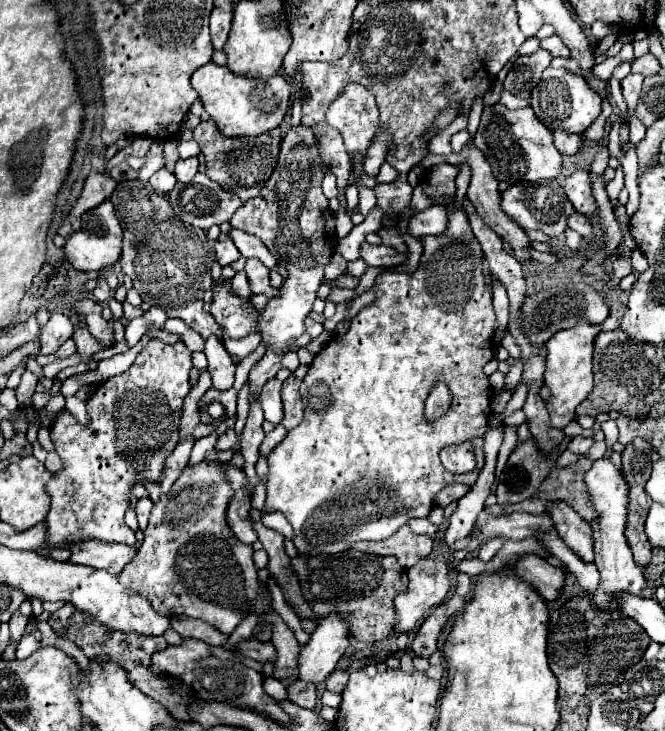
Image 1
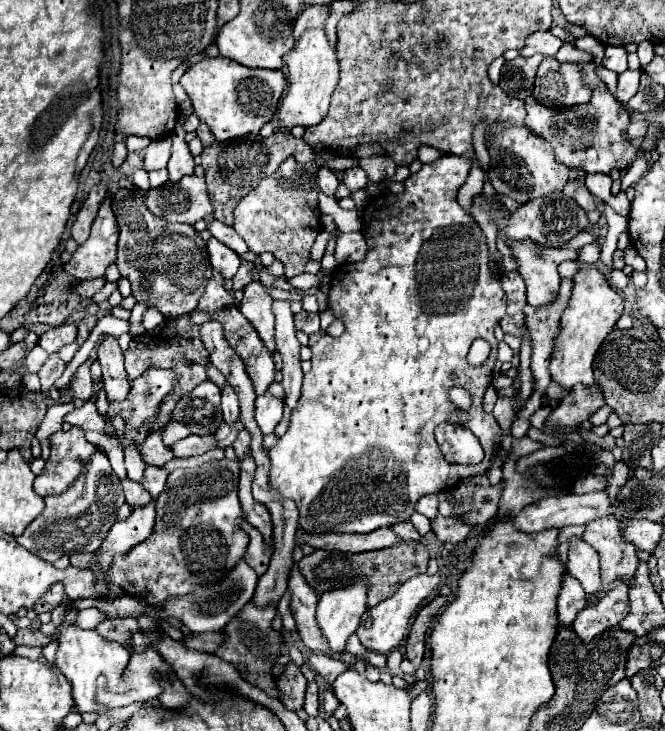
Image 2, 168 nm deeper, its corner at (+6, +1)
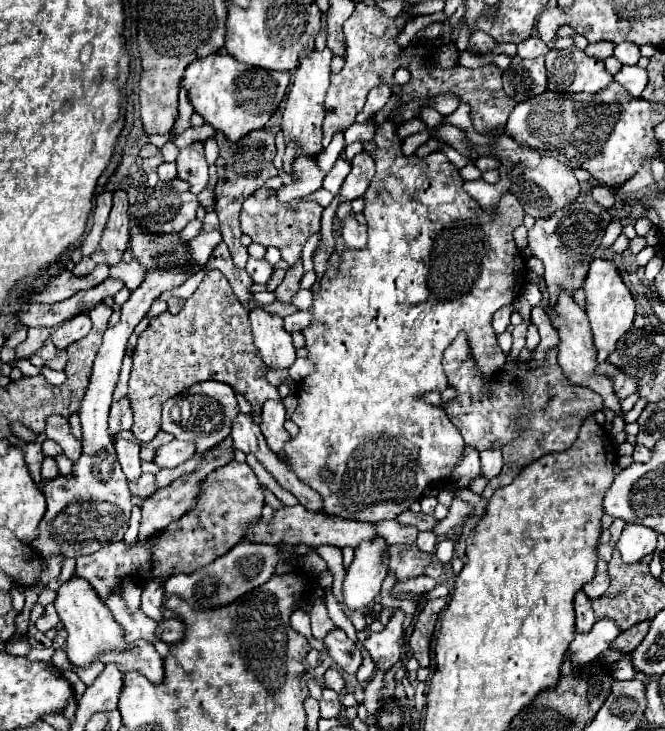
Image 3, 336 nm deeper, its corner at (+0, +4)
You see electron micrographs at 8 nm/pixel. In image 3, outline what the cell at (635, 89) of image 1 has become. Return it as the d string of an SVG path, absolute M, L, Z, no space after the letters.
M622 66L622 70L614 76L614 80L620 82L632 96L640 96L647 86L648 75L646 69L638 66Z

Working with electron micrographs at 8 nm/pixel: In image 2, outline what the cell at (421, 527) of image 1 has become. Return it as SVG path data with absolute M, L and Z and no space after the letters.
M410 521L396 523L396 525L392 525L392 529L394 529L396 535L400 535L404 541L420 541L420 533L414 529L414 525L412 525Z

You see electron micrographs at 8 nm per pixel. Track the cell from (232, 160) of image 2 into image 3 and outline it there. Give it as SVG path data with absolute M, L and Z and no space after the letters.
M254 130L250 134L246 134L242 140L238 140L236 144L226 140L226 136L222 136L222 132L216 134L216 142L218 146L224 150L224 156L218 158L216 162L216 168L218 168L218 186L216 186L216 204L214 204L214 210L218 214L218 220L220 220L220 232L224 236L224 242L228 244L230 248L230 254L232 254L232 260L236 264L236 268L244 268L246 266L246 260L248 260L248 250L240 244L240 236L242 236L242 230L240 230L240 222L238 222L238 216L240 216L240 208L242 208L242 202L252 194L256 192L268 178L276 176L278 170L274 168L272 160L274 160L274 154L276 154L276 144L274 144L274 134L270 130Z

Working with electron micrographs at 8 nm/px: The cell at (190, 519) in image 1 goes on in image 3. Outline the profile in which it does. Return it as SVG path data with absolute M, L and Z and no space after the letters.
M232 460L204 480L202 494L192 512L186 512L180 520L146 542L136 542L132 548L126 548L124 542L118 542L90 556L80 556L76 560L76 574L88 580L102 600L106 600L114 590L118 576L136 576L140 582L148 582L152 576L158 576L162 582L166 582L168 576L182 572L190 574L236 546L242 540L242 524L262 516L262 506L264 494L260 480L246 462L240 464Z

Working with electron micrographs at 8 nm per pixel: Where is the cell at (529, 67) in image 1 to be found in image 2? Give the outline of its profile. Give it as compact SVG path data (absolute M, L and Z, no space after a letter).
M534 55L534 57L516 57L514 61L506 61L502 67L502 77L500 77L500 87L508 97L514 99L526 99L532 95L534 87L534 77L536 69L544 57Z

